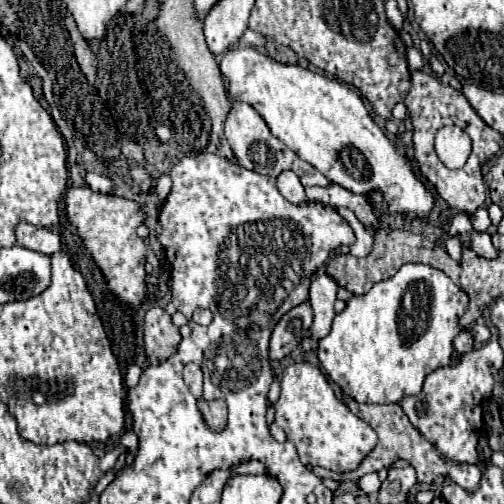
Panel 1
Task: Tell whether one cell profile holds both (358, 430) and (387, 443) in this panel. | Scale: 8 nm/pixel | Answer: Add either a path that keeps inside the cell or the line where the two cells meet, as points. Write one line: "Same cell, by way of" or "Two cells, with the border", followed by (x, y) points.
Two cells, with the border (361, 462), (365, 455), (368, 455), (369, 451), (372, 451), (372, 448), (376, 446), (377, 434), (372, 426), (358, 418), (347, 405)

